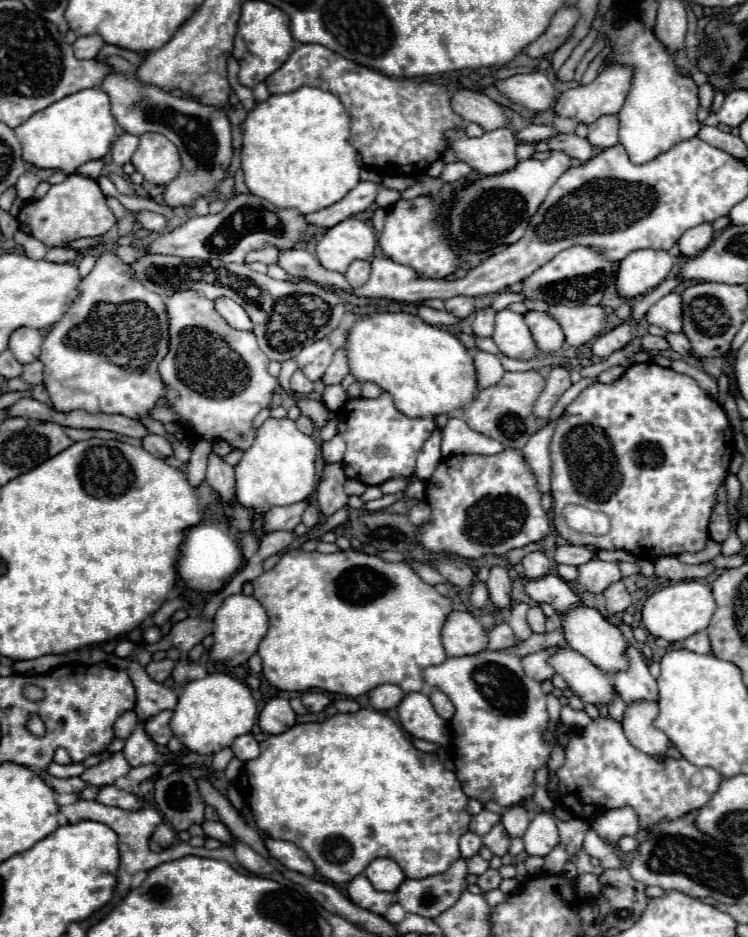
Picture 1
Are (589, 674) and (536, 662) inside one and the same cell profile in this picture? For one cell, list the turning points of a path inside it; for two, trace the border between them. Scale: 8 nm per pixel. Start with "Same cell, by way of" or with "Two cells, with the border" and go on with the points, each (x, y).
Two cells, with the border (555, 647), (554, 652), (552, 652), (552, 654), (549, 655), (547, 663), (556, 671), (556, 674)

